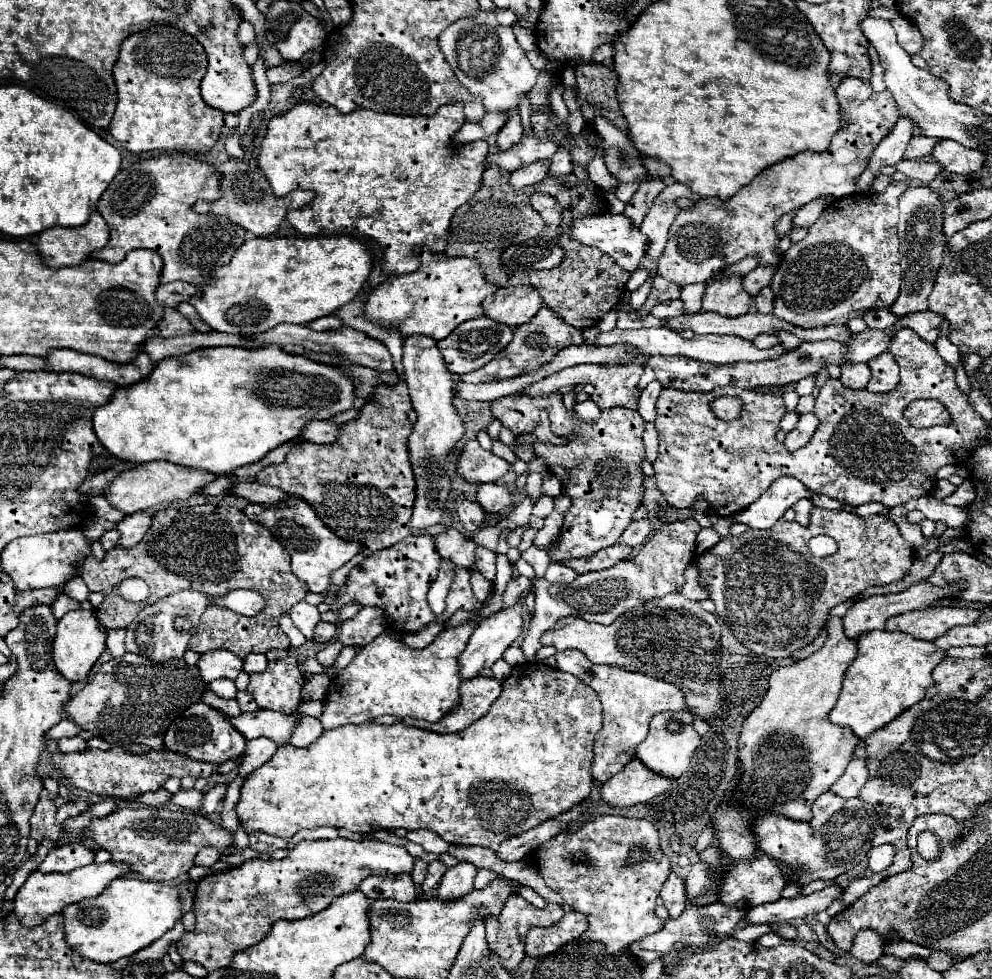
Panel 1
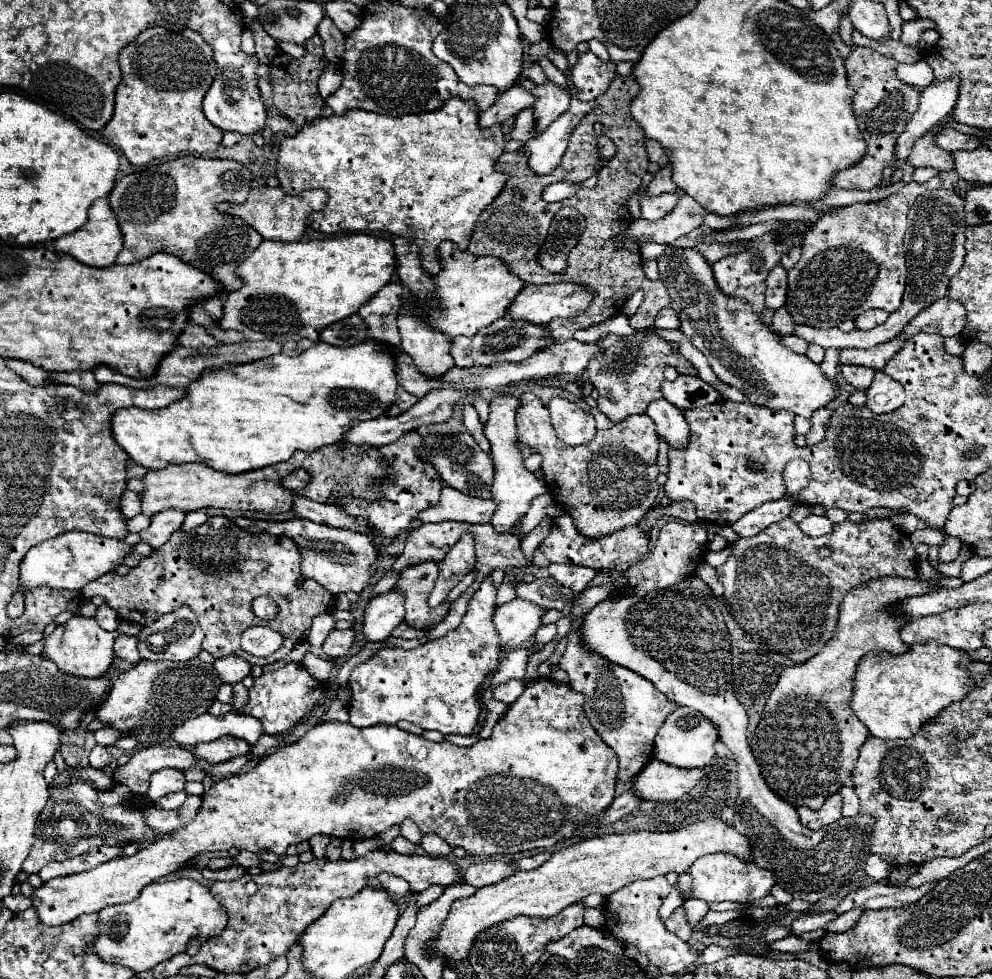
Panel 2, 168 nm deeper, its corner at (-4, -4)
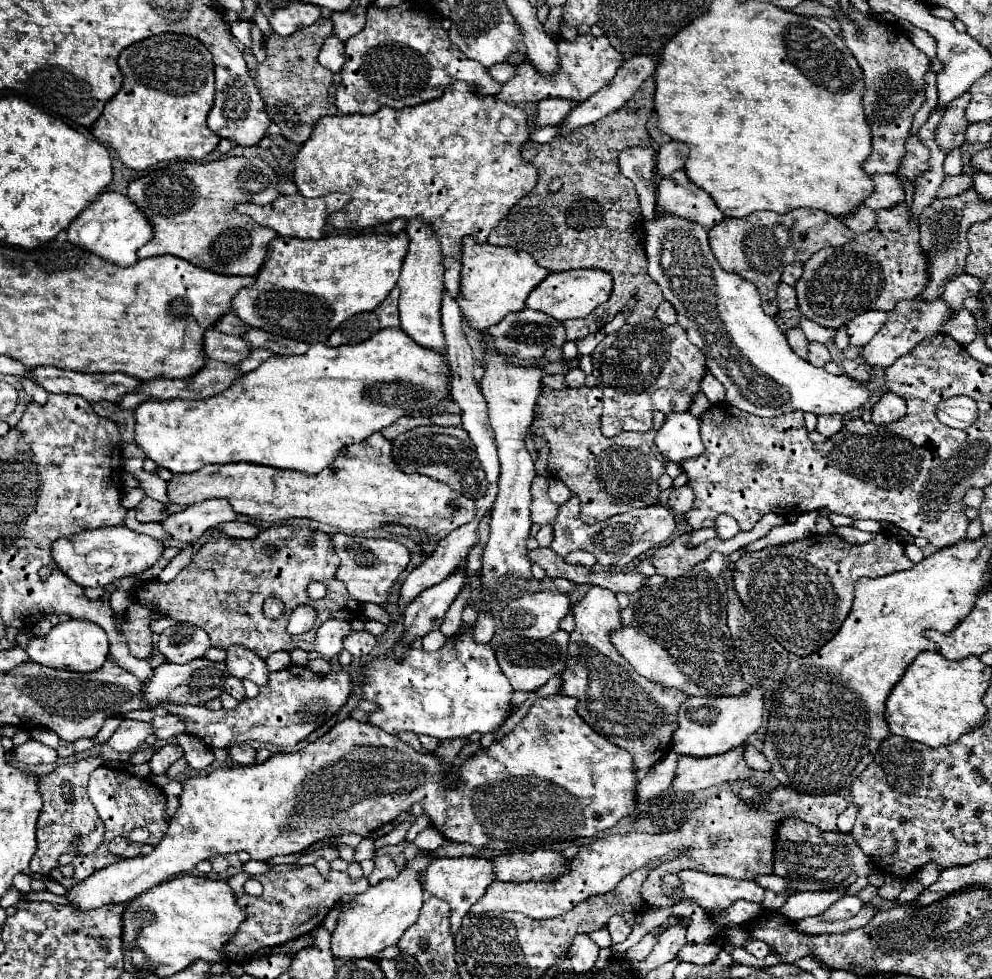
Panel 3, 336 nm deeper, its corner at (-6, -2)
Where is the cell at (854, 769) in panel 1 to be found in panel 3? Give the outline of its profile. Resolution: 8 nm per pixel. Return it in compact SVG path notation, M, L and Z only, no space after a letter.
M851 803L851 805L837 817L837 829L839 829L841 833L851 831L853 825L855 825L855 815L857 815L857 807L853 807L853 803Z

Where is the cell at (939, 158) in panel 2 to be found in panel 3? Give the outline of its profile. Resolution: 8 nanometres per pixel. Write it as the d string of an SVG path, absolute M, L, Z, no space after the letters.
M965 91L963 95L959 95L959 99L953 99L943 113L939 129L935 131L935 139L945 153L965 143L965 131L969 125L965 121L965 109L967 109L969 99L971 99L969 91Z

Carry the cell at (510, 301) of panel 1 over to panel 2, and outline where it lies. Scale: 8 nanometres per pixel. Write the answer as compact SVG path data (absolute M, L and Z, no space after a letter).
M573 283L525 285L507 313L517 319L533 321L533 325L545 325L555 317L575 317L583 313L591 297L587 289Z

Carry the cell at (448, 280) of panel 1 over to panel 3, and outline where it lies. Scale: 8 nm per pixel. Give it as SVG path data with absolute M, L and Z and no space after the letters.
M475 237L463 239L463 269L461 269L461 297L457 299L461 313L475 331L497 325L505 315L525 309L529 293L549 275L545 267L535 263L527 251L511 247L495 247L491 243L477 243Z

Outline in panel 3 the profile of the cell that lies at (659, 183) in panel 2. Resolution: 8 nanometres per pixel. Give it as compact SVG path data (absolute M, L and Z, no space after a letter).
M669 141L669 143L661 145L659 153L657 153L657 171L663 177L669 177L673 171L677 171L685 165L687 155L689 155L689 147L685 143Z

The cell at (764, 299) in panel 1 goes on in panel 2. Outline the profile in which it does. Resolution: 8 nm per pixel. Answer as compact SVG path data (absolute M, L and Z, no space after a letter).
M785 307L773 311L771 325L773 325L781 335L791 335L791 331L793 331L793 327L795 327L795 323L793 323L793 319L791 319L791 315L787 313Z

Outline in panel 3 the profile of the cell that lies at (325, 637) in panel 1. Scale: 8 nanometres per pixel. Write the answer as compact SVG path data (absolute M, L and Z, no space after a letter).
M353 631L349 637L345 637L343 647L353 655L353 657L365 657L373 651L373 647L377 645L377 639L367 633L367 631Z

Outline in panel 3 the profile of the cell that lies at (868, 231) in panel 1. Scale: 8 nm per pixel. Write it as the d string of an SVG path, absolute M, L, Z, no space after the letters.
M899 203L891 209L877 211L877 227L873 231L857 235L851 243L843 247L825 247L817 251L805 263L805 273L799 279L795 291L797 291L799 311L803 317L819 323L821 327L839 329L859 313L871 309L891 311L899 301L923 293L923 287L927 287L927 255L919 251L919 229L913 217L909 215L909 207L905 203Z

